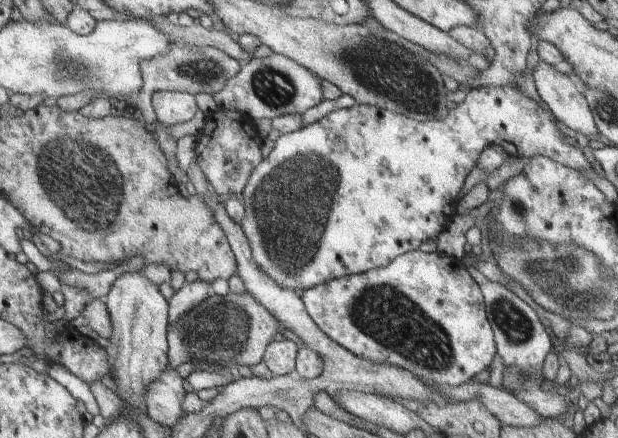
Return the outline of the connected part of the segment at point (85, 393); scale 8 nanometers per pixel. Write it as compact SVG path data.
M57 362L47 363L46 370L51 376L57 380L59 384L67 387L69 394L77 400L81 400L85 404L87 411L91 412L93 416L100 414L100 408L95 400L95 396L91 394L91 389L86 382L83 382L80 378L77 378L74 374L71 374L65 366L57 364Z

